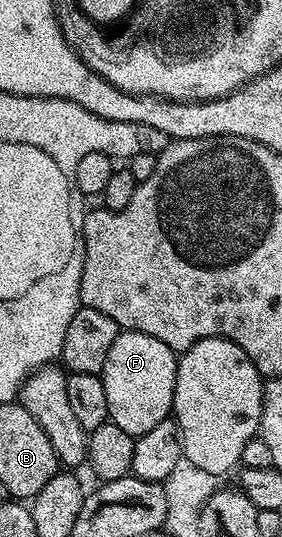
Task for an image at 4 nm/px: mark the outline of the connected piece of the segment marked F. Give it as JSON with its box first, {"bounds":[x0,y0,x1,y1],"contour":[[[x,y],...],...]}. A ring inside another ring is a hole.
{"bounds":[101,331,178,438],"contour":[[[120,331],[113,346],[109,346],[109,358],[105,358],[101,373],[110,423],[121,426],[125,434],[138,438],[153,430],[157,422],[168,419],[173,412],[178,365],[176,352],[165,346],[165,342],[149,338],[149,334]]]}

